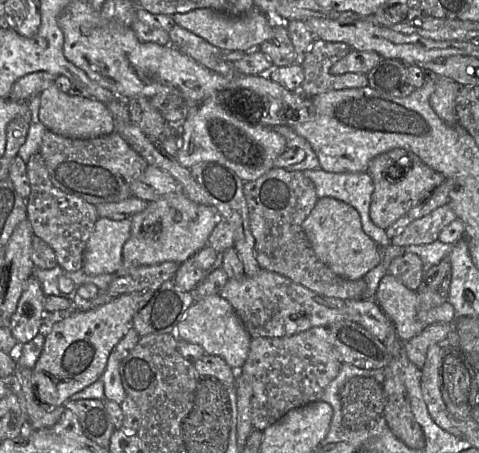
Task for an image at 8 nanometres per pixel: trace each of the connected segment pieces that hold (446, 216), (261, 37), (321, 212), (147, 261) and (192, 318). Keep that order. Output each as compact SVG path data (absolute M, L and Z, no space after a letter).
M444 205L412 222L391 239L391 244L399 247L431 244L437 240L439 233L456 219L452 208Z
M209 8L195 9L186 13L176 13L174 21L182 28L203 38L210 44L227 51L251 52L272 35L272 28L278 20L270 19L265 13L254 8L242 16L232 16Z
M321 198L302 223L302 229L318 259L336 275L360 280L381 263L381 248L363 231L358 212L334 198Z
M183 191L161 197L148 202L145 210L131 218L131 235L123 247L122 257L125 267L155 265L163 262L177 262L181 264L208 245L208 239L218 224L219 214L210 205L193 202Z
M220 295L195 299L175 329L177 338L200 345L206 354L222 357L234 370L244 365L251 336L232 305Z

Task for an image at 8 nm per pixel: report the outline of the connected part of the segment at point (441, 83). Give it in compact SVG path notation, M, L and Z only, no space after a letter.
M439 78L436 81L436 89L431 94L429 102L434 112L446 124L458 123L456 99L461 87L448 78Z

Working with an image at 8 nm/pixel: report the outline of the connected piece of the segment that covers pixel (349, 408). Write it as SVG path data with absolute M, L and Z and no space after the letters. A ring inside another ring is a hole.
M354 377L341 389L343 425L360 430L374 425L384 414L382 383L372 377Z

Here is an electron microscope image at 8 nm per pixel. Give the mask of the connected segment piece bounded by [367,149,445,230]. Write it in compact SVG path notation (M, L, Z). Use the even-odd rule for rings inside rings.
M393 149L375 156L368 164L367 173L374 185L370 203L370 218L377 227L383 230L388 229L398 219L405 216L425 194L429 194L445 181L443 175L402 149ZM392 166L396 166L396 172L390 173L392 175L387 178L385 168Z

